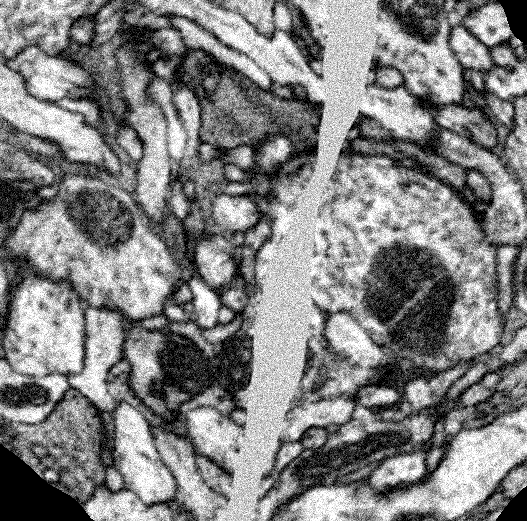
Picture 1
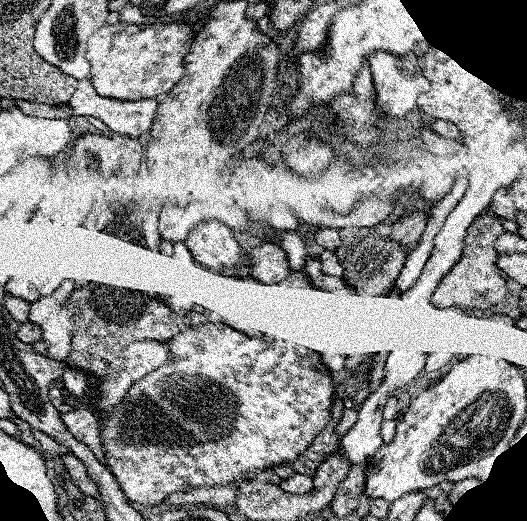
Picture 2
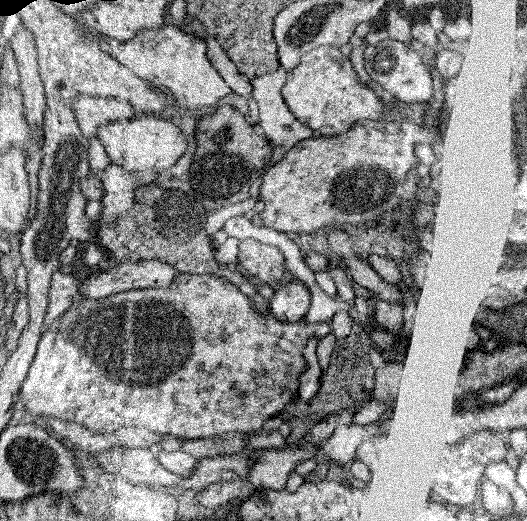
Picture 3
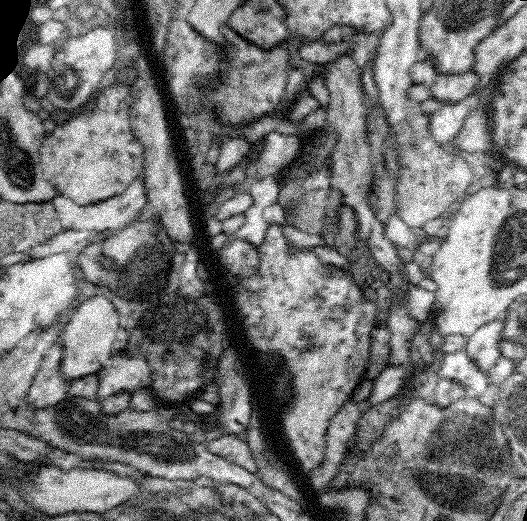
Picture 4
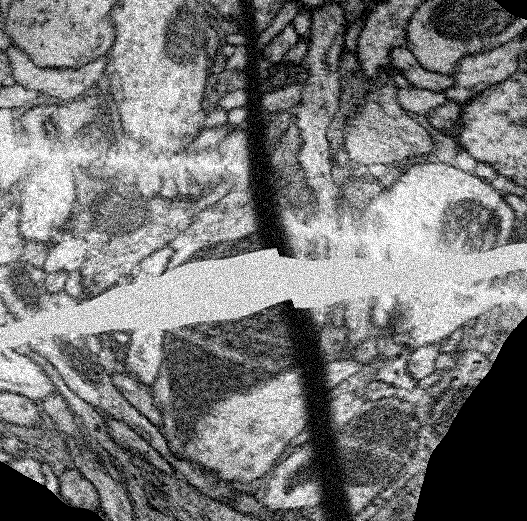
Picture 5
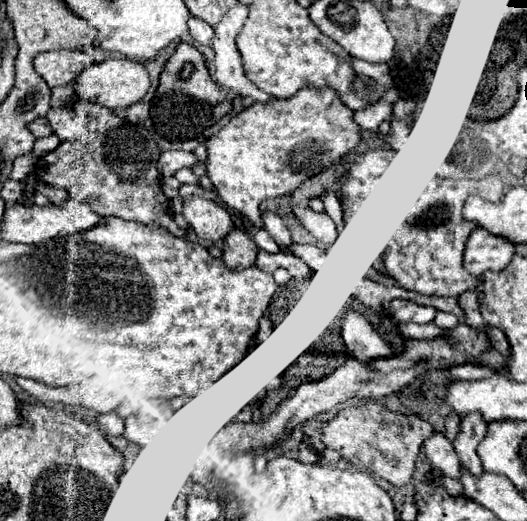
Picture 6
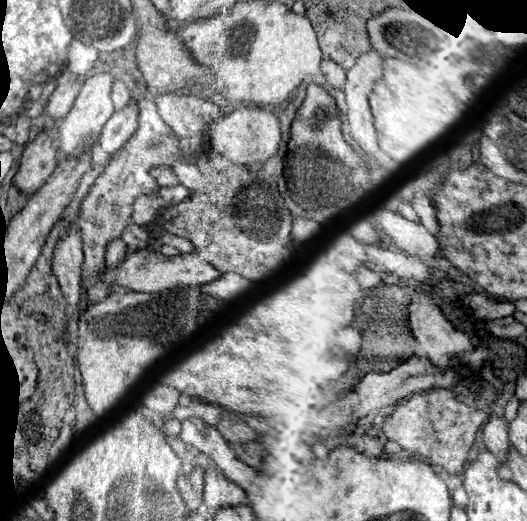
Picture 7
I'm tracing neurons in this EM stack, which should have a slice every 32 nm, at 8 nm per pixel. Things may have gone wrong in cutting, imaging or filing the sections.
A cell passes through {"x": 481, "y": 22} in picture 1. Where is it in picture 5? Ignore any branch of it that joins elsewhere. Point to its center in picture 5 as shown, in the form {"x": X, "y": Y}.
{"x": 450, "y": 346}

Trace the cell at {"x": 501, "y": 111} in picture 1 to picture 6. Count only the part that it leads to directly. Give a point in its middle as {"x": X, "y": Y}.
{"x": 175, "y": 512}

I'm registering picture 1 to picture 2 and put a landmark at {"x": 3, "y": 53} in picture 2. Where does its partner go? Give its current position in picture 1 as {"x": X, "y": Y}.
{"x": 50, "y": 452}

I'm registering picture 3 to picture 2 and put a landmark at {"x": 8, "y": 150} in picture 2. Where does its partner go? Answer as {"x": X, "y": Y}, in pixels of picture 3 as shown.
{"x": 157, "y": 63}

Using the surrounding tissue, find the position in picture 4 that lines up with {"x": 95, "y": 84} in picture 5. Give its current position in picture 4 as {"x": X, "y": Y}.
{"x": 140, "y": 208}

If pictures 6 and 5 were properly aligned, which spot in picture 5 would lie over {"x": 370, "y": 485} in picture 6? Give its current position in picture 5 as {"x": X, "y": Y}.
{"x": 424, "y": 168}

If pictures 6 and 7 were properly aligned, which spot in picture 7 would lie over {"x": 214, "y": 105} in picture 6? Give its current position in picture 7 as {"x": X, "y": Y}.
{"x": 348, "y": 171}

